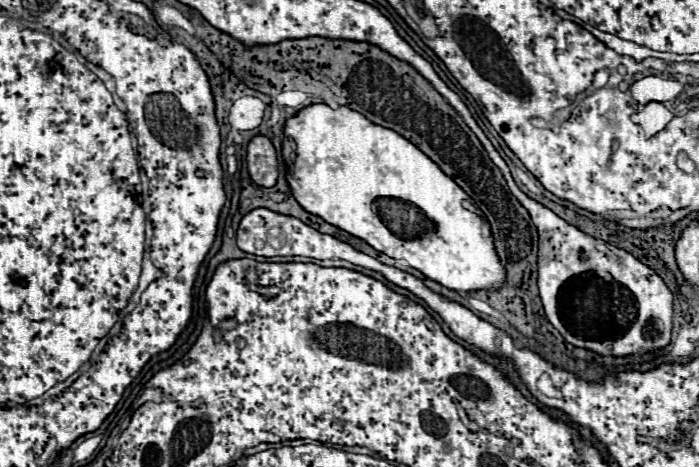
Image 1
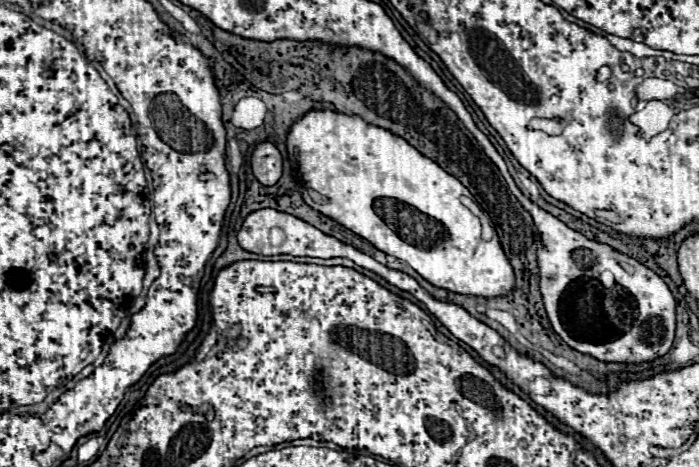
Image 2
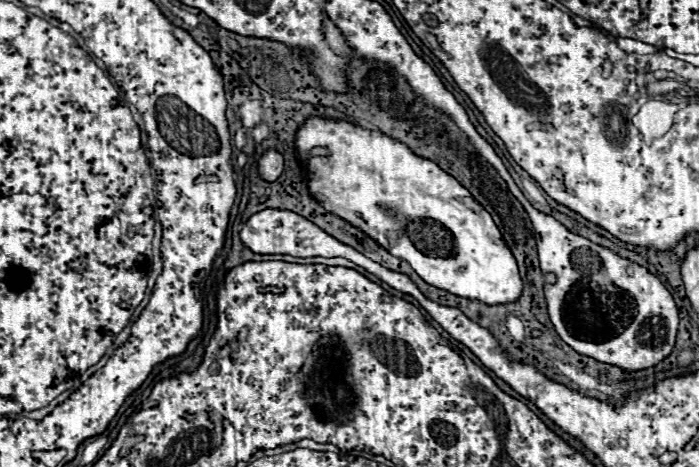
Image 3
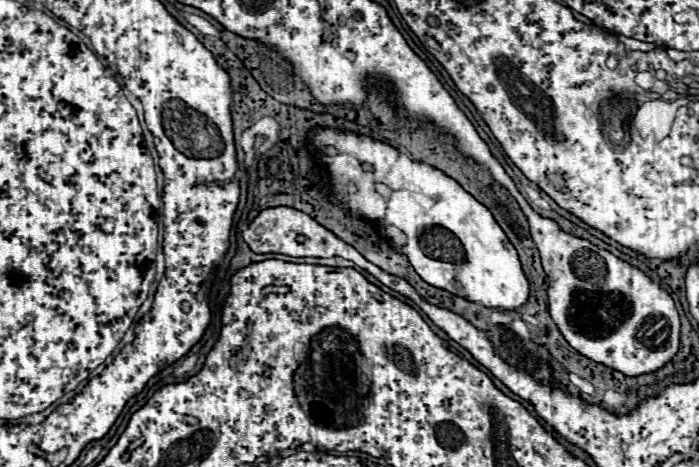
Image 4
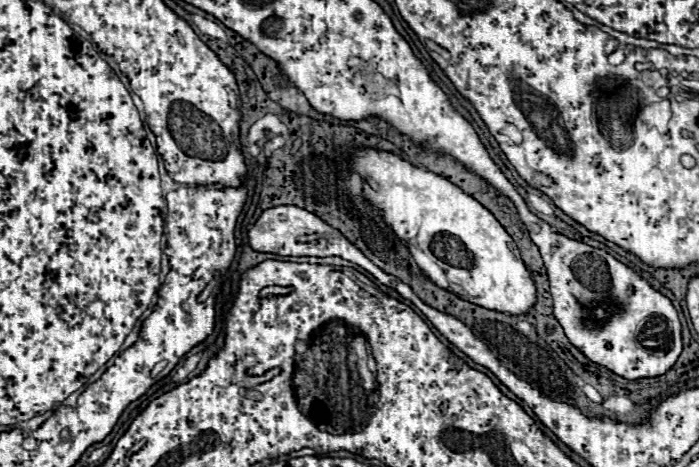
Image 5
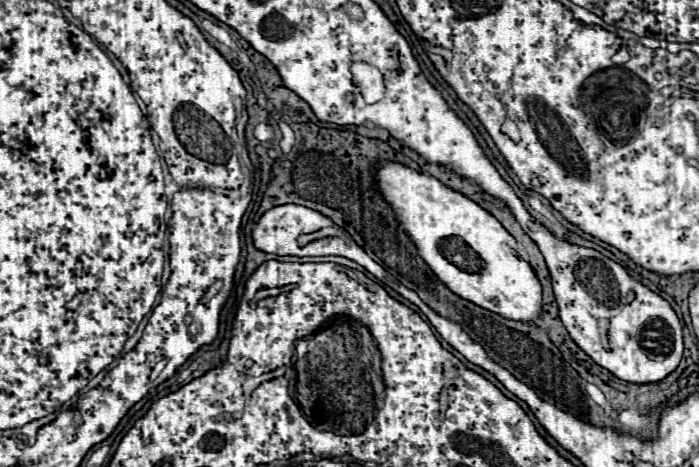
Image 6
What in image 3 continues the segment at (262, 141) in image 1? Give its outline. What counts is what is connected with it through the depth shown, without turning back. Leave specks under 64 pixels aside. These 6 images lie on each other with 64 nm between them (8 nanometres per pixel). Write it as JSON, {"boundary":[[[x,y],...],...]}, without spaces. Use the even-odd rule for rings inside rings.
{"boundary":[[[266,150],[258,158],[258,172],[260,172],[260,178],[266,182],[278,180],[282,174],[282,166],[284,166],[284,158],[276,150]]]}

